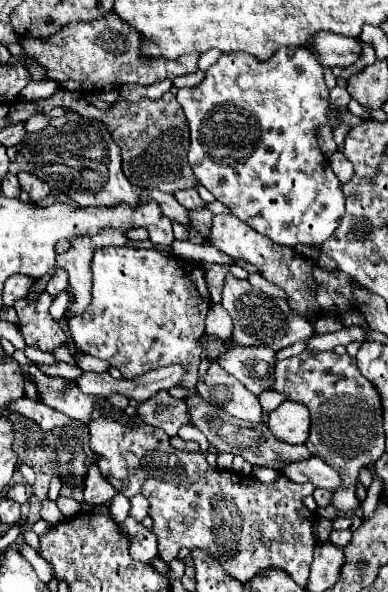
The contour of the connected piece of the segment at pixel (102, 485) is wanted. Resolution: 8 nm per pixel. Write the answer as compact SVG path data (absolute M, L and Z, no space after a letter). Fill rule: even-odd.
M91 464L89 468L89 474L87 474L87 480L85 480L85 504L79 506L79 514L89 514L93 512L95 506L99 504L105 504L107 500L111 500L117 492L113 490L113 486L99 474L97 466Z

